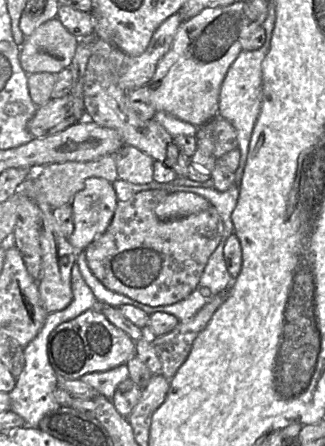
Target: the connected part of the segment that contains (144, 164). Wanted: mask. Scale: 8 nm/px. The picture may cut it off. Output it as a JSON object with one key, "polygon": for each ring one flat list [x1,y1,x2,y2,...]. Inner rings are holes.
{"polygon":[[124,144,115,154,118,178,133,184,154,181,154,159,135,146]]}

